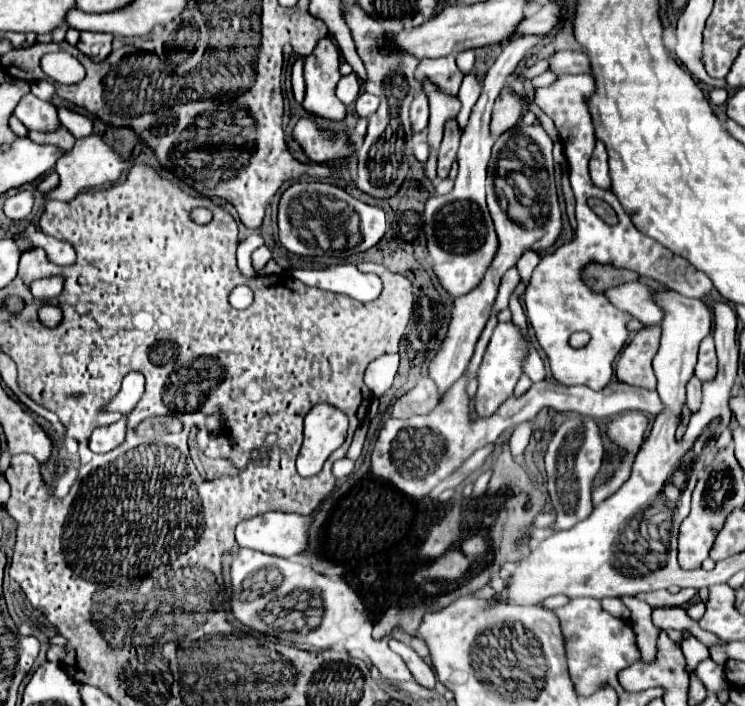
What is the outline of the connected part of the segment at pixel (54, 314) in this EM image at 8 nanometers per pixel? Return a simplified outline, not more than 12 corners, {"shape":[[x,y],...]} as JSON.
{"shape":[[47,303],[39,309],[39,321],[55,329],[63,321],[63,311]]}

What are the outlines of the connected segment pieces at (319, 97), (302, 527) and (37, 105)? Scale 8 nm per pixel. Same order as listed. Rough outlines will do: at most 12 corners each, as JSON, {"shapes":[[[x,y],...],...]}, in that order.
{"shapes":[[[321,39],[305,57],[303,109],[315,117],[345,121],[335,95],[339,49]],[[265,513],[237,525],[239,547],[291,557],[311,517]],[[27,93],[13,114],[31,131],[61,127],[57,107]]]}

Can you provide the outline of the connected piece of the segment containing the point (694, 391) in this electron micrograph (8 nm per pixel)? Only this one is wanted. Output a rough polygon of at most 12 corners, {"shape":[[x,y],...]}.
{"shape":[[693,375],[687,383],[687,407],[701,405],[701,381]]}

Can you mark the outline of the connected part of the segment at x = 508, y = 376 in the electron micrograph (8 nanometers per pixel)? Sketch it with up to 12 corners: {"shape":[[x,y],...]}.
{"shape":[[519,329],[491,335],[475,395],[479,417],[511,397],[527,355]]}

